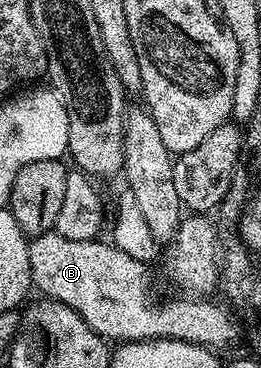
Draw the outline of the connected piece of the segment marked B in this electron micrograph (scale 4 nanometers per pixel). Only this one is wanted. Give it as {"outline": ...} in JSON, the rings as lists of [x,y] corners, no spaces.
{"outline":[[[57,232],[41,234],[30,238],[30,280],[35,287],[43,290],[45,297],[72,308],[101,336],[114,344],[123,342],[147,342],[153,338],[171,338],[207,347],[215,352],[221,346],[230,346],[240,334],[240,323],[234,317],[229,305],[221,301],[210,302],[206,296],[178,296],[182,298],[156,298],[154,286],[150,283],[151,267],[145,262],[134,260],[116,245],[103,240],[68,240]]]}

